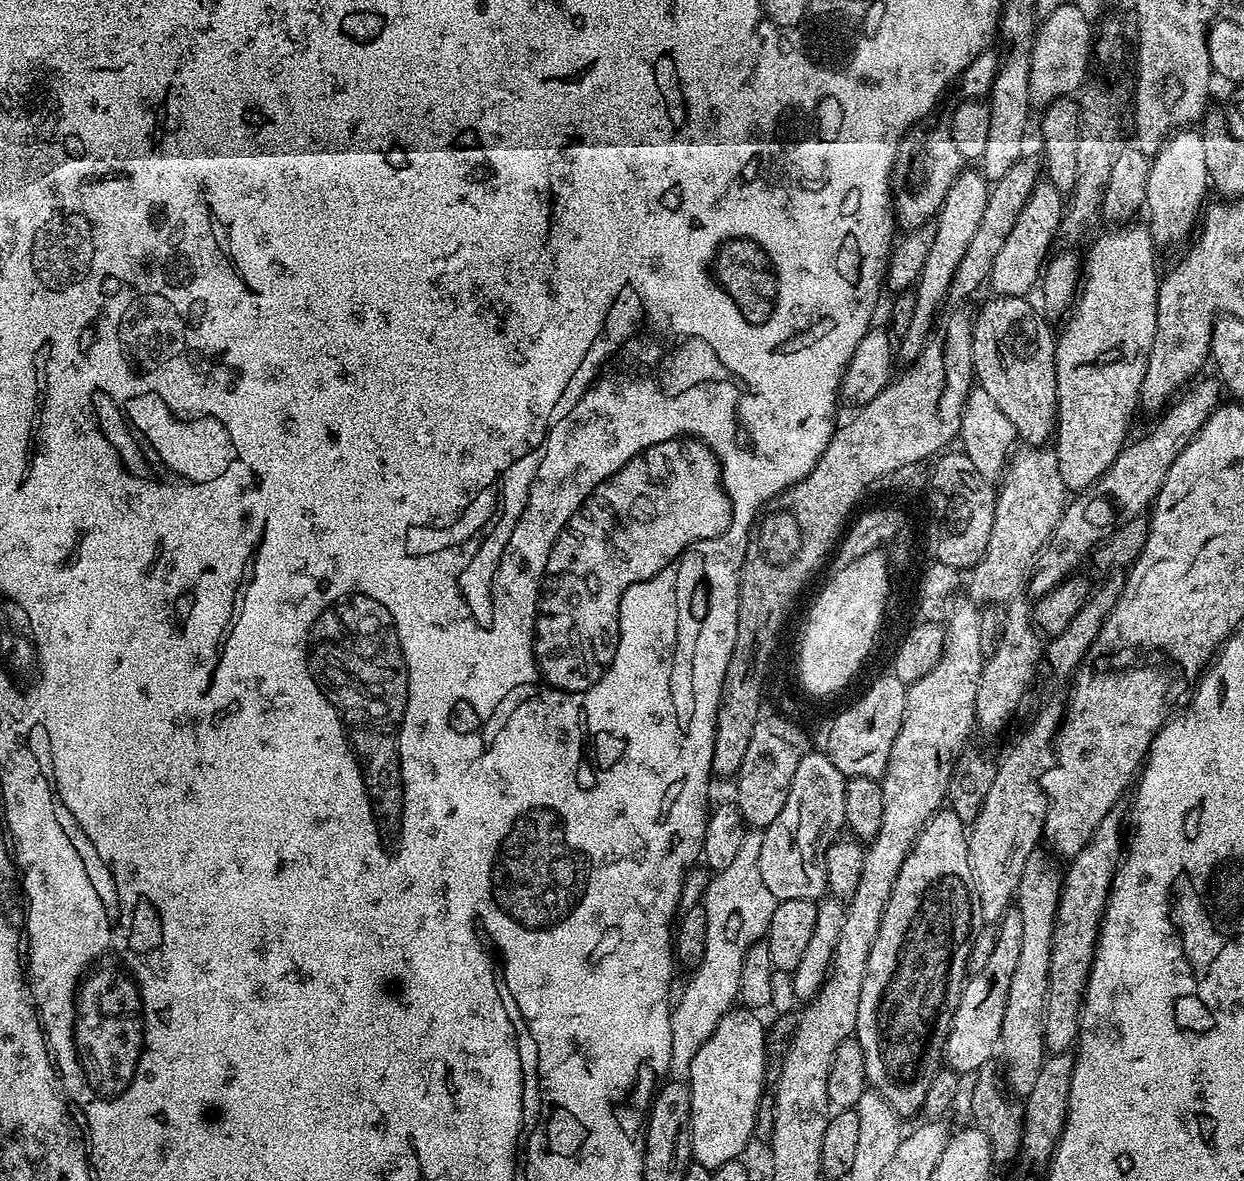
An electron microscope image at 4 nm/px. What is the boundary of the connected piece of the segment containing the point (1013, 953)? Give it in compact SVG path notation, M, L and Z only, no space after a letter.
M1012 906L995 925L996 941L990 950L990 959L982 970L967 977L964 989L960 991L960 1001L952 1019L952 1029L944 1043L942 1053L947 1067L957 1074L979 1073L980 1067L991 1056L997 1055L1002 1034L1002 1014L1006 1014L1006 994L1010 994L1010 978L1014 966L1018 966L1018 954L1022 951L1022 914Z

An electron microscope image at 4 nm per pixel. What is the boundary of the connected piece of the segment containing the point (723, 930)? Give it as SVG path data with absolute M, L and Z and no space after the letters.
M752 830L745 835L742 847L738 850L738 855L726 866L726 870L715 873L708 884L708 889L704 892L702 903L706 910L706 946L704 947L704 957L702 962L696 965L692 976L688 980L688 985L684 988L684 993L680 996L680 1001L675 1001L671 1009L672 1017L672 1037L670 1038L670 1066L668 1071L671 1079L687 1081L688 1071L692 1065L694 1054L714 1034L718 1022L727 1012L731 1012L739 997L739 974L742 970L742 962L746 957L746 952L750 950L752 944L763 941L768 934L770 918L774 918L774 910L778 901L770 890L766 890L766 882L762 882L762 870L758 868L758 860L762 854L762 835L759 831Z

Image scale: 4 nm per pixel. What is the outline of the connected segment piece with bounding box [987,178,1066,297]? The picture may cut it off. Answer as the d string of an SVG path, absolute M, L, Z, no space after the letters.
M1041 179L1040 183L1034 186L1026 206L1022 206L1022 214L1018 214L1018 222L1014 222L1014 230L1010 230L1002 251L999 252L998 258L994 258L994 270L990 270L987 287L993 288L991 291L995 295L1027 297L1028 291L1035 284L1037 287L1042 269L1053 251L1052 243L1057 243L1065 205L1062 193L1048 179Z

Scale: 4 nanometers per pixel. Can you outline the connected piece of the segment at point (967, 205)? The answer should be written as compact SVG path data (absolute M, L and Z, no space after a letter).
M979 170L973 172L961 171L948 187L946 198L942 202L940 211L934 217L936 233L934 246L930 246L930 255L926 257L926 266L922 266L922 274L914 285L916 305L914 319L910 322L910 330L899 337L898 352L905 356L908 362L917 360L922 354L926 341L933 335L932 315L946 304L946 297L950 290L950 282L954 278L954 270L958 270L958 262L966 255L974 233L978 231L982 219L982 210L986 210L988 190L990 184L985 180L984 173Z

